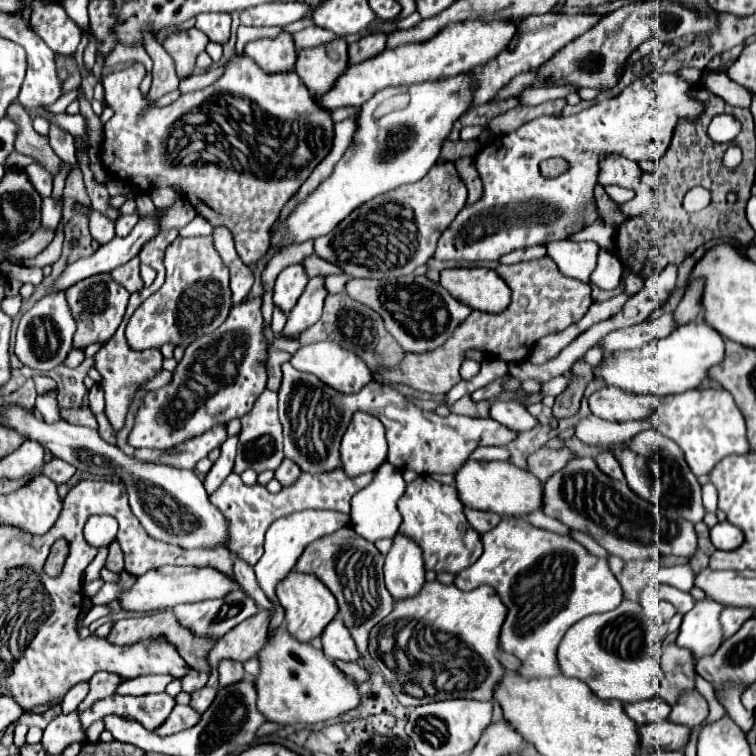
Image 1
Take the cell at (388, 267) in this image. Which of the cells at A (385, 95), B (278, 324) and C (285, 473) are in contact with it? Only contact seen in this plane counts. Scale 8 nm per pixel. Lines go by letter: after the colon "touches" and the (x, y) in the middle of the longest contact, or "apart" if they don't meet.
A: touches (372, 198)
B: apart
C: apart

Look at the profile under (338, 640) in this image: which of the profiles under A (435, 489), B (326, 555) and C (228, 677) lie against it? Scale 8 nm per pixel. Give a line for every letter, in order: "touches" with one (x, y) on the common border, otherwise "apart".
A: apart
B: touches (347, 628)
C: apart

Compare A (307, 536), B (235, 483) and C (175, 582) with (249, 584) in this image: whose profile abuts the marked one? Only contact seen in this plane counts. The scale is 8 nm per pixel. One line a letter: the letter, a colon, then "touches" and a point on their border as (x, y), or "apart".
A: touches (262, 590)
B: touches (242, 557)
C: touches (239, 582)

